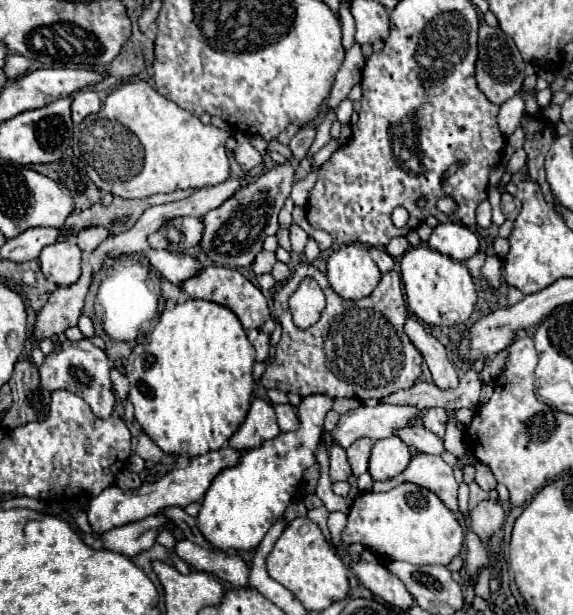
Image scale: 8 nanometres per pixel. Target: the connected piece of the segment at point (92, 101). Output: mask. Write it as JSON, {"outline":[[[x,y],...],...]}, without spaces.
{"outline":[[[78,92],[72,102],[72,120],[80,124],[88,114],[94,114],[102,108],[96,92]]]}

